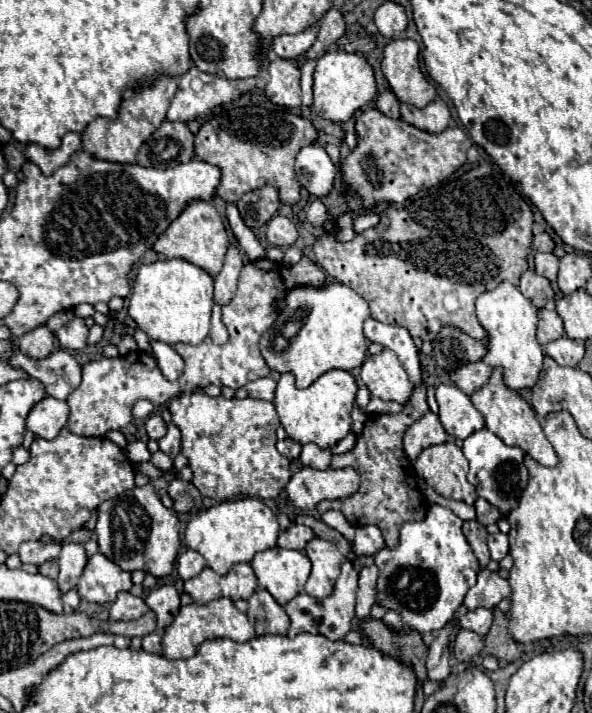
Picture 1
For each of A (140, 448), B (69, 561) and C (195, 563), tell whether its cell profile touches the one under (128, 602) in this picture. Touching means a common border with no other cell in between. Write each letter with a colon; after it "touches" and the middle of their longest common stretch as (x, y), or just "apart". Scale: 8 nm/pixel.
A: apart
B: apart
C: apart

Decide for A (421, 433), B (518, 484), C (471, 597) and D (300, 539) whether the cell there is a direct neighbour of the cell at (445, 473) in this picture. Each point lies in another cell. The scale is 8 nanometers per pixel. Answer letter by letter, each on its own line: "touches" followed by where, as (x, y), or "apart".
A: touches (430, 445)
B: touches (468, 471)
C: apart
D: apart

